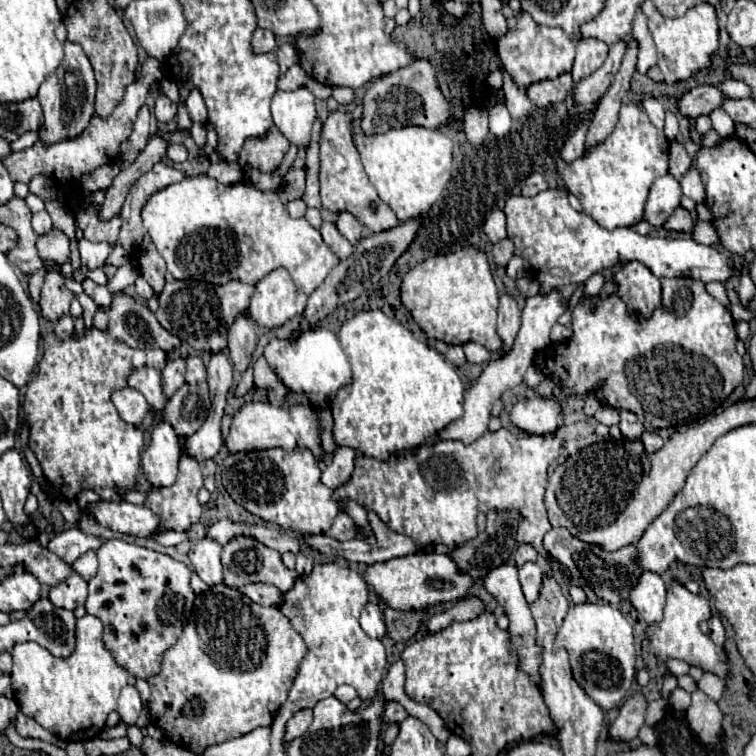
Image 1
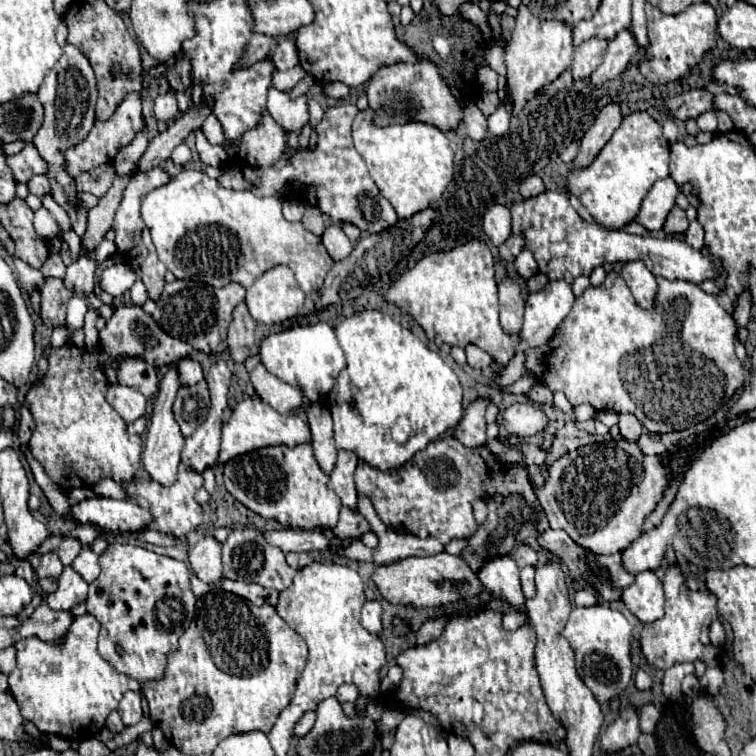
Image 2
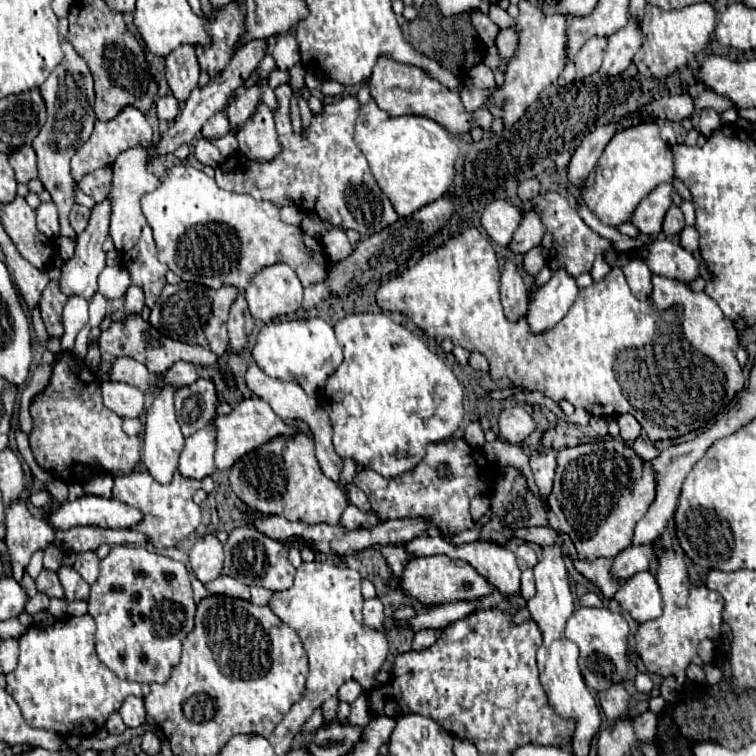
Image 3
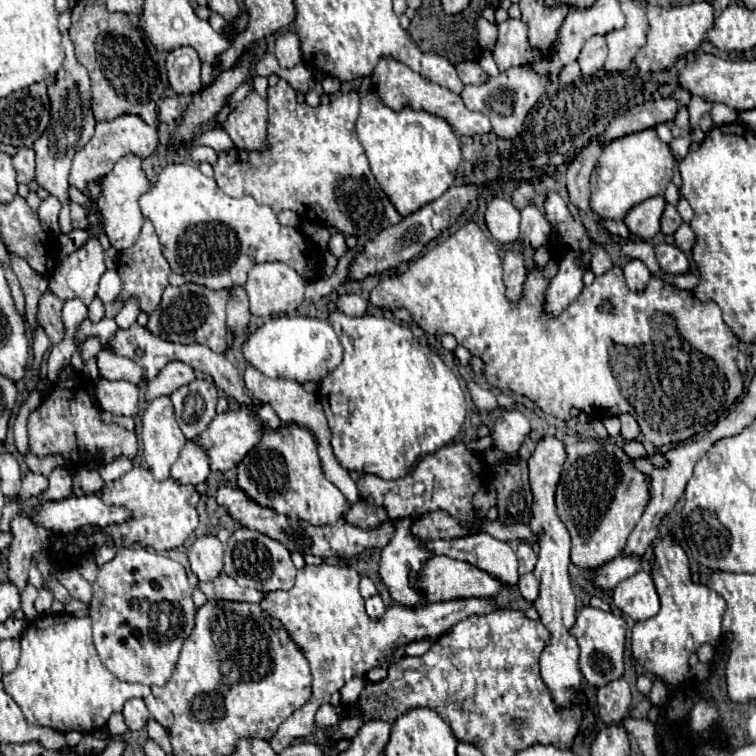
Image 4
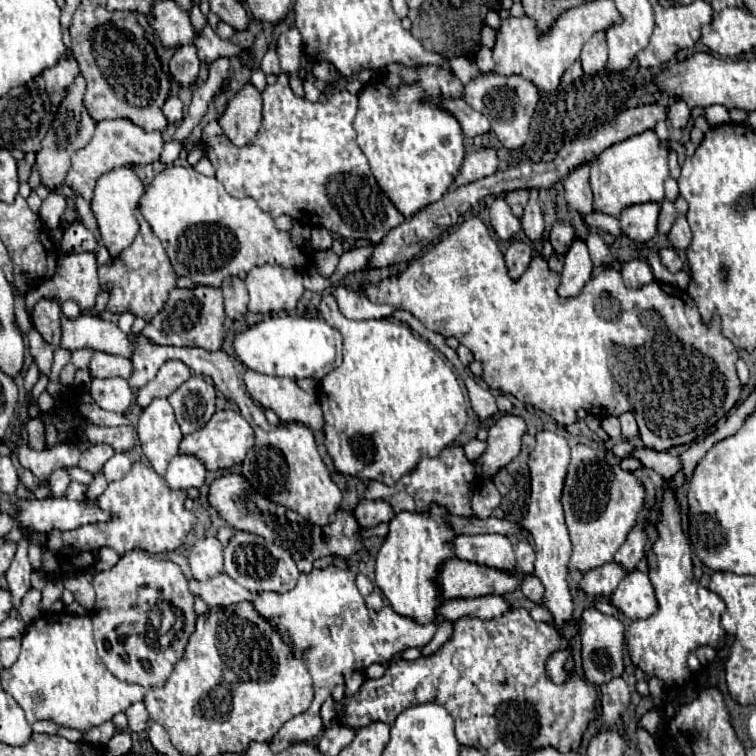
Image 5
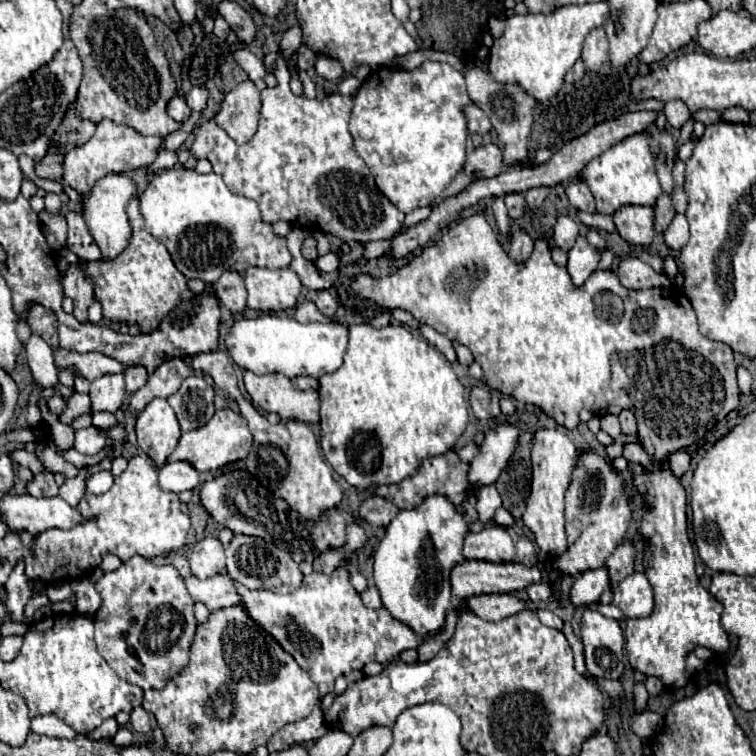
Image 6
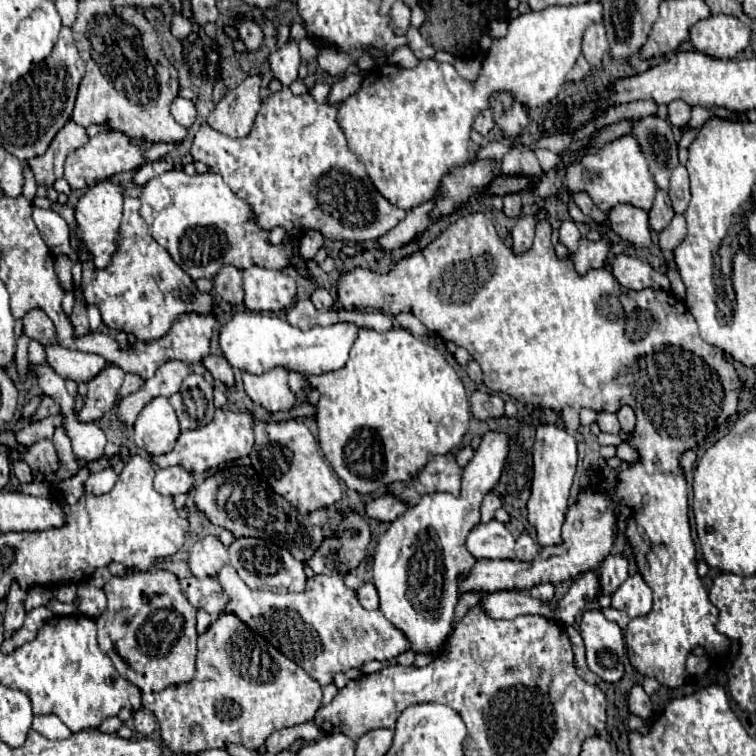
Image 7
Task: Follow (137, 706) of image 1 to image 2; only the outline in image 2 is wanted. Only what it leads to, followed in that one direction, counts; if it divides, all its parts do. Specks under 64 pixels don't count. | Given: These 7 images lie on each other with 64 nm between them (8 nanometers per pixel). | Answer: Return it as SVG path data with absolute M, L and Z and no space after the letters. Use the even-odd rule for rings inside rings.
M124 692L122 700L120 700L120 706L118 706L118 712L122 716L122 722L126 726L134 726L140 718L142 718L142 706L140 706L140 694L138 692Z

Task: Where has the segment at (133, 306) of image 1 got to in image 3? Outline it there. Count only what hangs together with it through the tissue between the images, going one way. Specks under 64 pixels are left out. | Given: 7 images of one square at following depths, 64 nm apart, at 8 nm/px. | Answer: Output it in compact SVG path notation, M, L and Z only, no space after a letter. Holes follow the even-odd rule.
M130 314L126 316L122 322L112 322L108 330L104 330L100 334L100 352L102 352L102 362L100 362L100 372L98 376L102 380L108 380L108 372L110 372L110 366L112 362L118 358L118 356L130 356L134 360L140 360L142 364L148 366L150 372L154 374L160 374L160 372L166 372L174 362L178 360L186 360L186 362L192 362L192 364L200 364L200 366L214 366L216 370L220 370L218 366L218 356L208 350L208 348L202 348L202 346L190 346L190 344L184 344L184 342L176 342L164 334L160 334L150 322L146 322L140 314Z

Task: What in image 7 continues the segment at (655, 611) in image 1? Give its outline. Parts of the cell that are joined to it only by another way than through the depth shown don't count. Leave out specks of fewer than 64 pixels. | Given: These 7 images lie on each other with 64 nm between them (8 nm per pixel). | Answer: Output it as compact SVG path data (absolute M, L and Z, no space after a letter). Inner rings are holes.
M640 574L628 576L626 582L612 594L612 606L626 610L630 618L644 616L652 610L652 590Z

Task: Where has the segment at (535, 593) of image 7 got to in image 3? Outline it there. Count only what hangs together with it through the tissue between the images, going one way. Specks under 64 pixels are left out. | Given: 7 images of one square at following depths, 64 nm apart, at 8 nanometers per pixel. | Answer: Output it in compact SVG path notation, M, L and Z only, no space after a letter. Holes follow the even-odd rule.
M524 570L522 572L522 590L520 590L520 594L522 594L524 600L528 600L528 598L534 596L534 592L536 592L536 588L534 588L534 574L532 574L532 570Z

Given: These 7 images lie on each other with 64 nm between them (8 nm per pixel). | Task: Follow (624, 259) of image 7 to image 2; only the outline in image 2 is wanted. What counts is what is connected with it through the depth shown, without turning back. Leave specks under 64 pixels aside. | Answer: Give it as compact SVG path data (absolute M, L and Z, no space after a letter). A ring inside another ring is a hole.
M642 260L626 262L620 270L620 276L628 284L636 304L650 310L654 306L654 300L656 300L658 284L656 284L654 274L646 268L646 264Z

